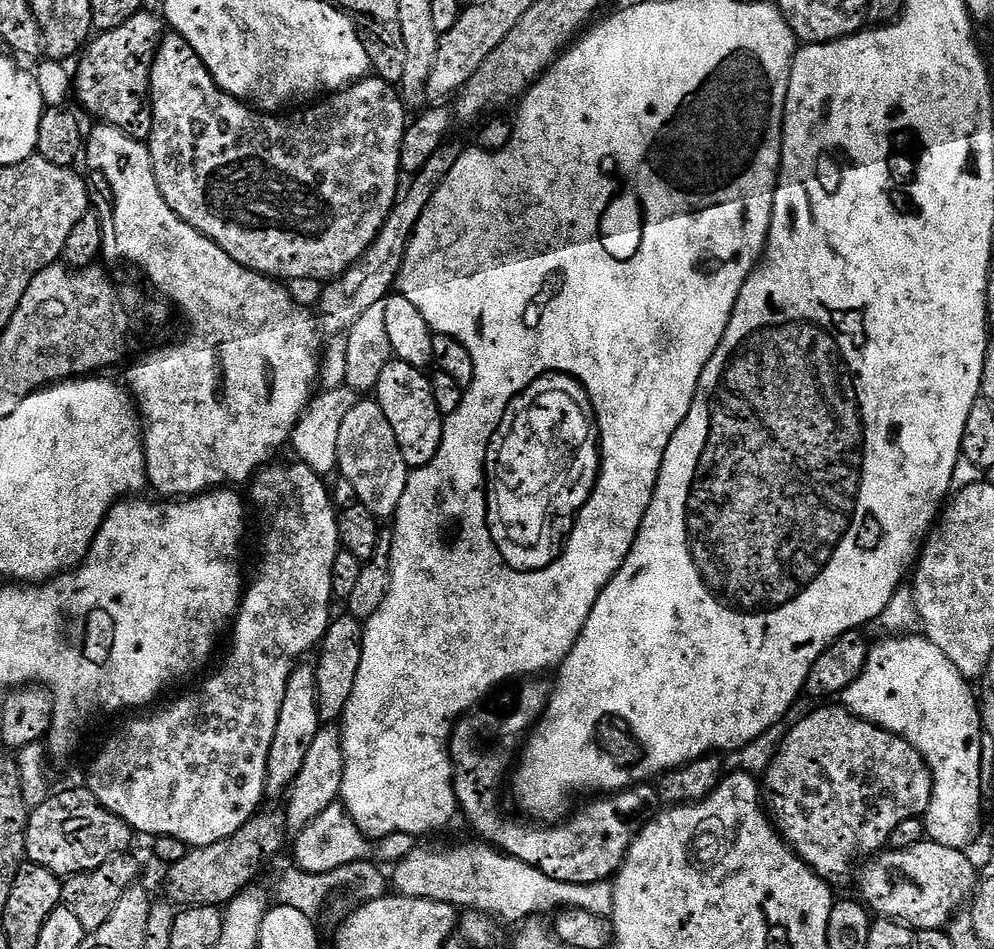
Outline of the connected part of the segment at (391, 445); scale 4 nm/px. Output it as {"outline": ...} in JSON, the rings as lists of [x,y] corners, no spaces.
{"outline":[[[361,399],[354,410],[340,420],[336,462],[338,472],[348,479],[353,494],[360,499],[357,501],[366,511],[377,518],[395,517],[396,507],[402,502],[402,494],[406,490],[410,469],[402,458],[390,422],[386,422],[386,414],[375,399]]]}

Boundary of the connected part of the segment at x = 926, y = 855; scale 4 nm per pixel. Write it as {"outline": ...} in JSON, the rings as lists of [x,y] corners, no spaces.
{"outline":[[[927,838],[921,840],[921,844],[912,844],[897,852],[885,850],[879,853],[867,865],[869,868],[864,872],[860,888],[864,891],[867,907],[880,908],[881,917],[895,918],[901,925],[916,930],[943,929],[944,923],[963,906],[964,899],[966,904],[975,893],[978,868],[972,865],[967,851],[935,844]]]}

